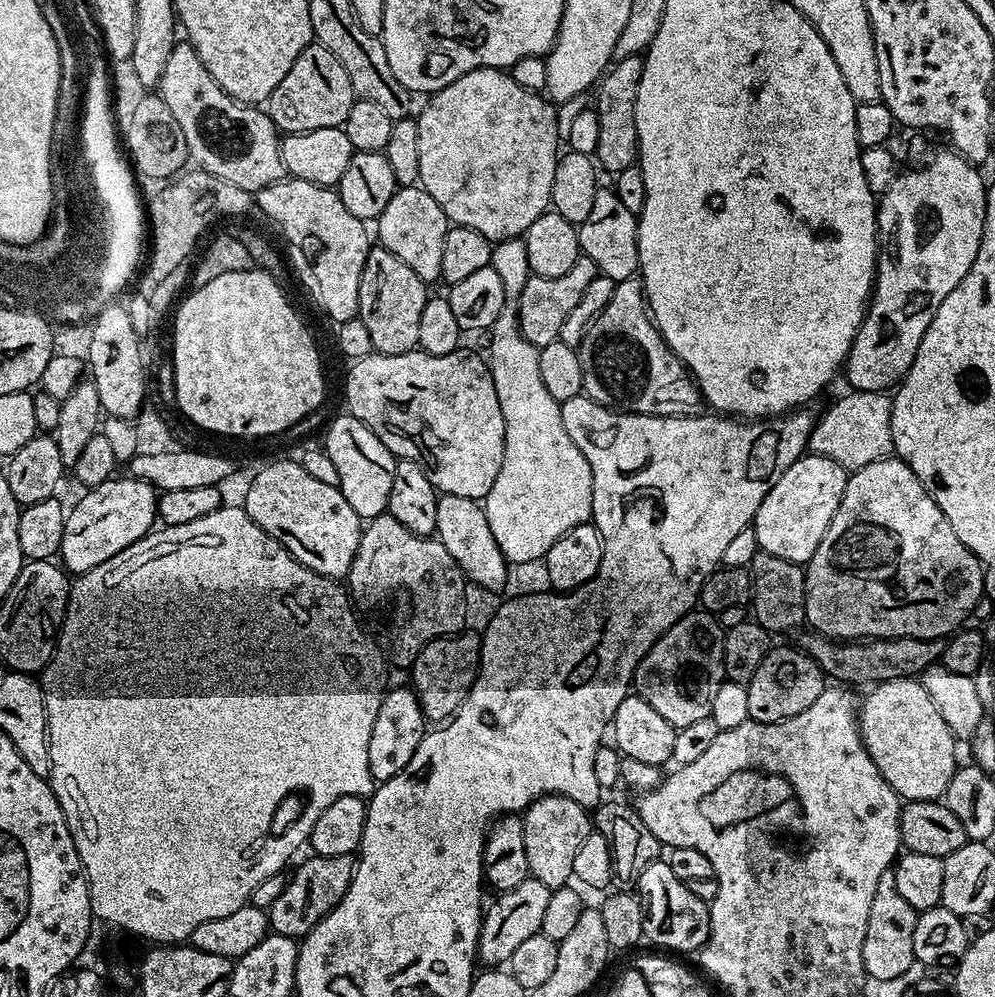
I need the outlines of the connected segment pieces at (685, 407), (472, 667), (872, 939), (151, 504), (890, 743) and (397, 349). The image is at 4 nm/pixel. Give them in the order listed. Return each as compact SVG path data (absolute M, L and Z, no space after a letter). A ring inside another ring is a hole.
M639 279L621 280L616 285L610 302L587 325L578 345L582 362L583 395L589 396L607 408L637 412L647 416L698 416L706 405L700 395L700 387L686 374L684 363L672 353L662 334L652 323L648 302L644 298L644 286Z
M465 630L456 636L443 636L430 642L422 650L422 654L414 658L410 669L410 687L429 721L447 721L460 709L466 694L472 689L472 683L480 674L481 643L481 637L477 633L475 636L471 630Z
M892 871L882 874L882 878L878 878L878 890L874 890L874 902L870 902L870 922L866 922L866 938L862 942L864 970L873 981L898 978L898 974L910 970L917 915L918 909L898 894Z
M123 475L87 489L83 493L84 497L73 508L67 509L58 556L69 573L89 572L94 570L94 566L102 566L102 562L110 562L114 554L122 554L126 546L138 542L153 531L158 520L157 489L151 488L146 482Z
M898 678L877 684L869 692L872 693L865 700L859 701L858 723L874 766L878 766L882 778L890 782L901 801L940 800L958 767L958 741L934 702L930 702L923 683L916 678Z
M379 246L369 247L366 266L362 270L362 286L358 290L360 314L358 319L366 322L373 349L379 355L406 354L417 351L420 339L418 325L422 319L422 306L430 295L429 285L402 258L390 254Z

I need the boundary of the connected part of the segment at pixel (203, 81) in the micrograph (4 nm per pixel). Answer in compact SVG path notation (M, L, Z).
M177 42L174 46L170 58L166 58L166 70L162 70L158 95L170 106L175 121L182 128L189 157L197 160L203 171L234 182L234 186L242 186L242 190L253 194L285 179L280 149L282 136L276 123L268 117L267 111L241 104L225 94L222 86L210 78L210 70L202 66L202 58L198 58L192 44Z

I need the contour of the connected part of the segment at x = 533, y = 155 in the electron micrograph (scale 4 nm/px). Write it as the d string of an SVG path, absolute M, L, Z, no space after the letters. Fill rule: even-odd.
M499 68L470 70L470 74L462 74L462 78L450 82L450 86L446 86L442 91L435 93L429 100L432 101L425 106L424 113L418 116L416 120L416 125L418 126L419 187L428 192L430 198L434 198L434 202L438 202L438 206L442 206L442 210L447 214L449 221L453 225L469 228L470 230L478 230L478 234L482 234L486 239L493 242L515 240L523 237L528 228L534 226L536 219L543 212L549 211L552 203L554 170L556 169L558 153L562 148L562 143L558 136L557 105L539 92L531 92L522 86L518 86L518 82L514 82L511 74Z

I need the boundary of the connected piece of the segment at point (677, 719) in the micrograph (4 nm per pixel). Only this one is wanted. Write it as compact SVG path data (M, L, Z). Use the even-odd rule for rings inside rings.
M691 612L680 619L670 630L660 636L658 642L647 652L639 663L633 676L635 693L648 702L662 718L670 722L673 728L679 730L698 722L701 718L711 715L718 687L724 682L724 667L722 666L722 646L724 633L719 621L705 612Z

